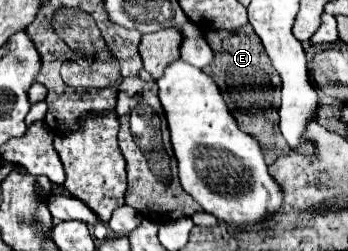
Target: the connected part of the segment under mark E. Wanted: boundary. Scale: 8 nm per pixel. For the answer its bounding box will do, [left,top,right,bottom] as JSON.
[206,24,290,164]

